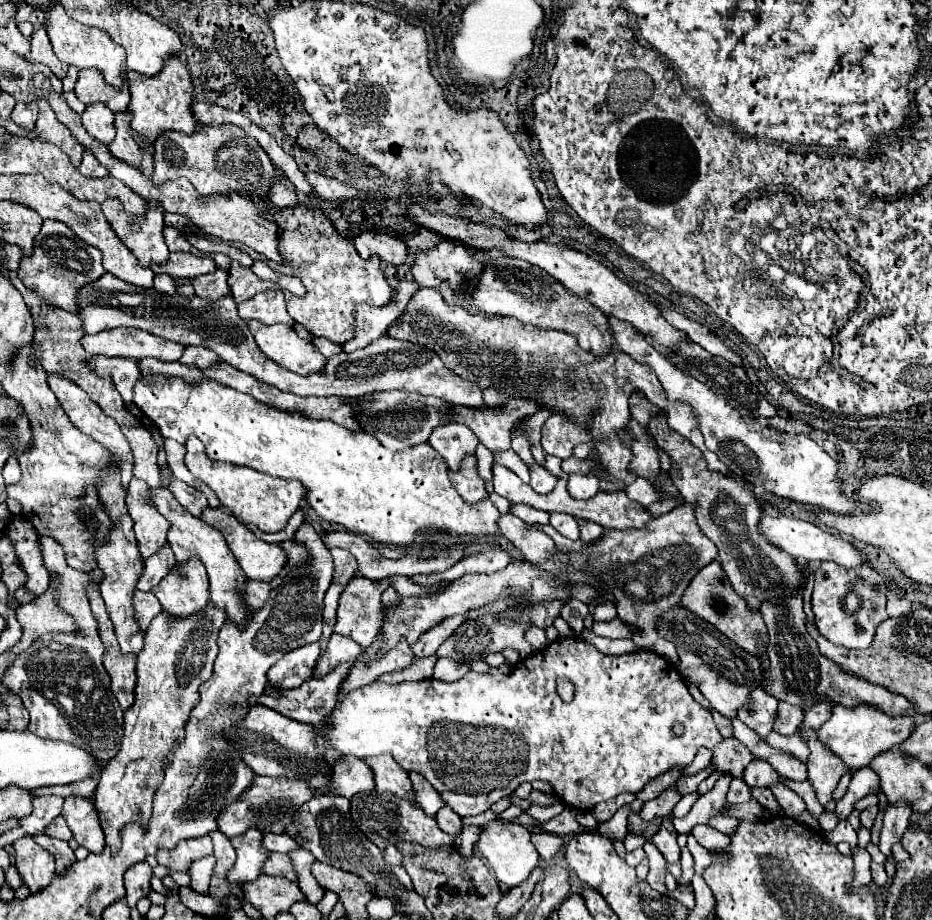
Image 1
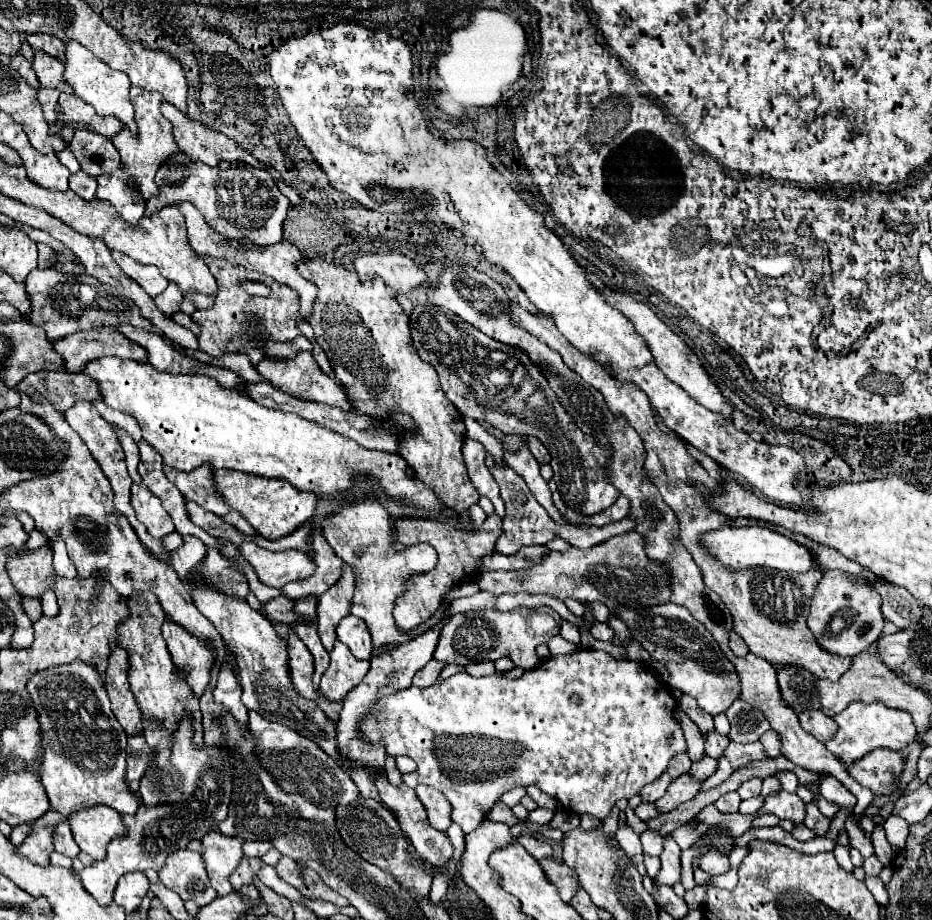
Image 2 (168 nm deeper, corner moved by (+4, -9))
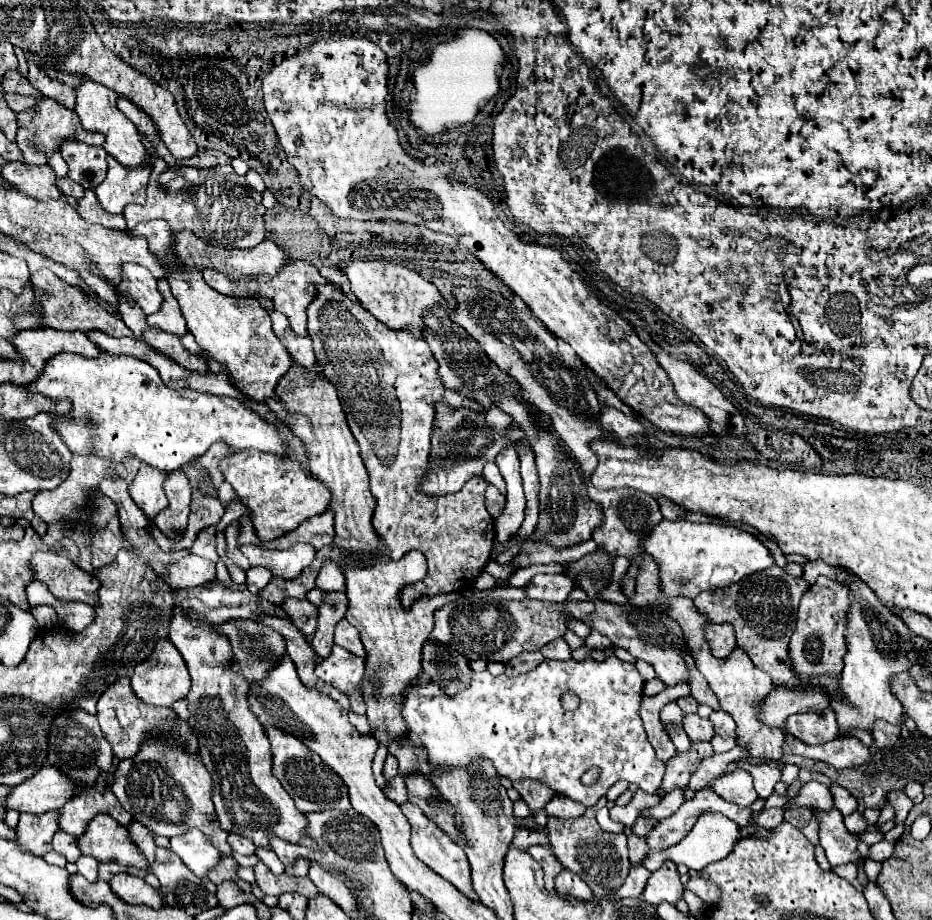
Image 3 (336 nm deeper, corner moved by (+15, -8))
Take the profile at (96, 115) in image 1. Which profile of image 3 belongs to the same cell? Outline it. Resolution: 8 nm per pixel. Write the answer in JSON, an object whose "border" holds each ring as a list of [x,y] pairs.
{"border":[[[66,140],[60,146],[68,164],[68,176],[84,188],[96,188],[106,178],[106,150],[78,140]]]}

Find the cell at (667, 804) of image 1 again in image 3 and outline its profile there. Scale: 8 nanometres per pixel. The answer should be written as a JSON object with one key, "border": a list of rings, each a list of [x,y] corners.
{"border":[[[700,742],[700,744],[692,744],[690,750],[686,754],[676,754],[672,758],[672,762],[666,764],[666,772],[664,772],[664,780],[662,780],[662,794],[672,792],[676,788],[686,790],[692,774],[698,770],[700,762],[704,758],[710,758],[714,754],[712,744],[708,742]]]}

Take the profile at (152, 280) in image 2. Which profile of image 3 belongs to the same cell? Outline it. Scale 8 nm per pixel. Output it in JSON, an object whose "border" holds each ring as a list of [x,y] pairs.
{"border":[[[124,264],[122,268],[120,288],[146,312],[154,314],[160,308],[162,296],[156,290],[156,278],[150,274],[148,268],[140,264]]]}

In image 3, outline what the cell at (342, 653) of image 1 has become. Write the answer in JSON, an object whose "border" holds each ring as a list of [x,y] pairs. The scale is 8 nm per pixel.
{"border":[[[332,646],[332,652],[328,658],[320,660],[316,664],[316,676],[340,692],[344,692],[350,698],[350,710],[356,714],[364,714],[366,706],[356,690],[360,678],[364,676],[364,658],[348,654],[348,650],[340,646]]]}

